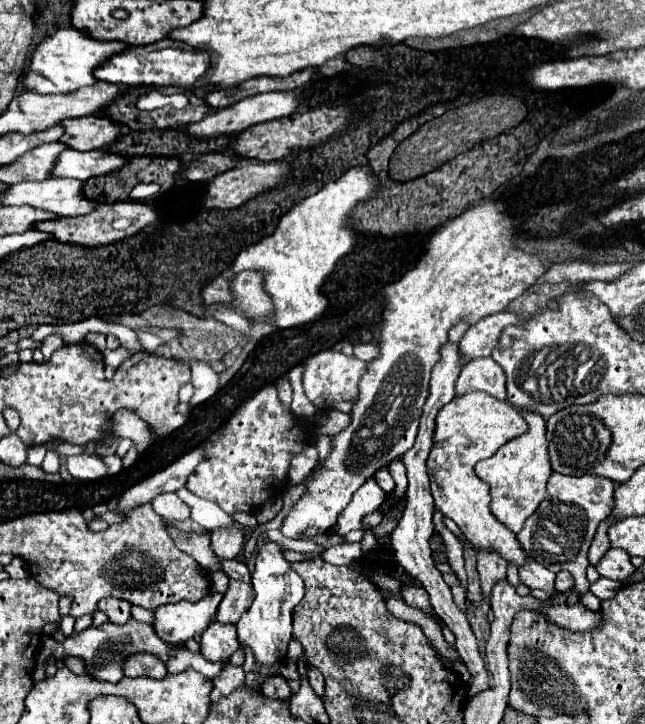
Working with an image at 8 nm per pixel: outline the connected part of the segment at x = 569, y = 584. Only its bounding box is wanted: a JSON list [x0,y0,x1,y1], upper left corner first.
[556,571,574,593]

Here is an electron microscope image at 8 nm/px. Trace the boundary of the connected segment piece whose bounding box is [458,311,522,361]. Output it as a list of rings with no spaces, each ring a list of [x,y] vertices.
[[[500,311],[496,315],[488,315],[484,319],[480,319],[460,339],[460,343],[458,343],[460,355],[464,355],[466,361],[478,359],[478,357],[488,357],[492,353],[492,349],[496,347],[502,329],[508,325],[520,325],[520,323],[522,323],[522,319],[508,311]]]

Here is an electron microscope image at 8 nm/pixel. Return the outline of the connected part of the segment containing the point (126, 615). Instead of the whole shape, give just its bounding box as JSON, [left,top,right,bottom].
[98,597,130,625]

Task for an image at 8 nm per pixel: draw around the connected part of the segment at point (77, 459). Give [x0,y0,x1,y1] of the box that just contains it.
[66,455,106,479]

